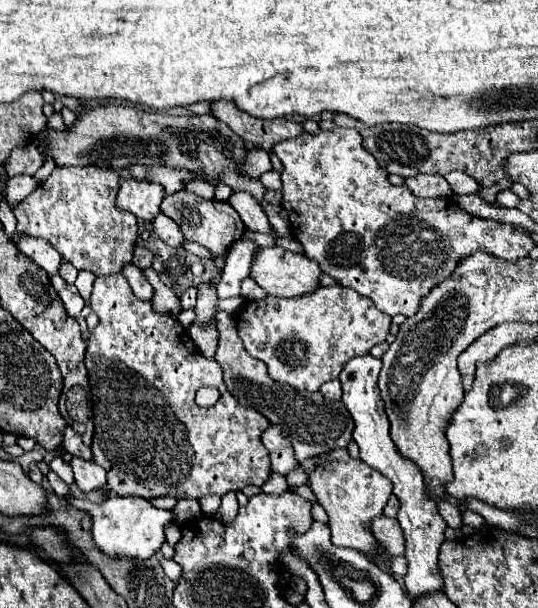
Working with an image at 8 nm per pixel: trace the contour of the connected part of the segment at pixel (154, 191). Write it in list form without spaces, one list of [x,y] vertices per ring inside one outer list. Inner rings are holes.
[[[120,180],[120,190],[116,198],[116,206],[120,210],[132,212],[136,218],[152,222],[160,212],[160,200],[164,198],[164,188],[154,182],[138,182],[138,180]]]

